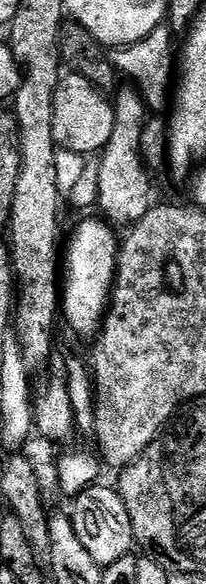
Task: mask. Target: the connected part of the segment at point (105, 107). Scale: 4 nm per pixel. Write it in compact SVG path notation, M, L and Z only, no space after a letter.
M72 71L60 76L53 95L52 123L53 139L59 149L84 155L102 154L113 132L114 115L114 104L89 80Z

